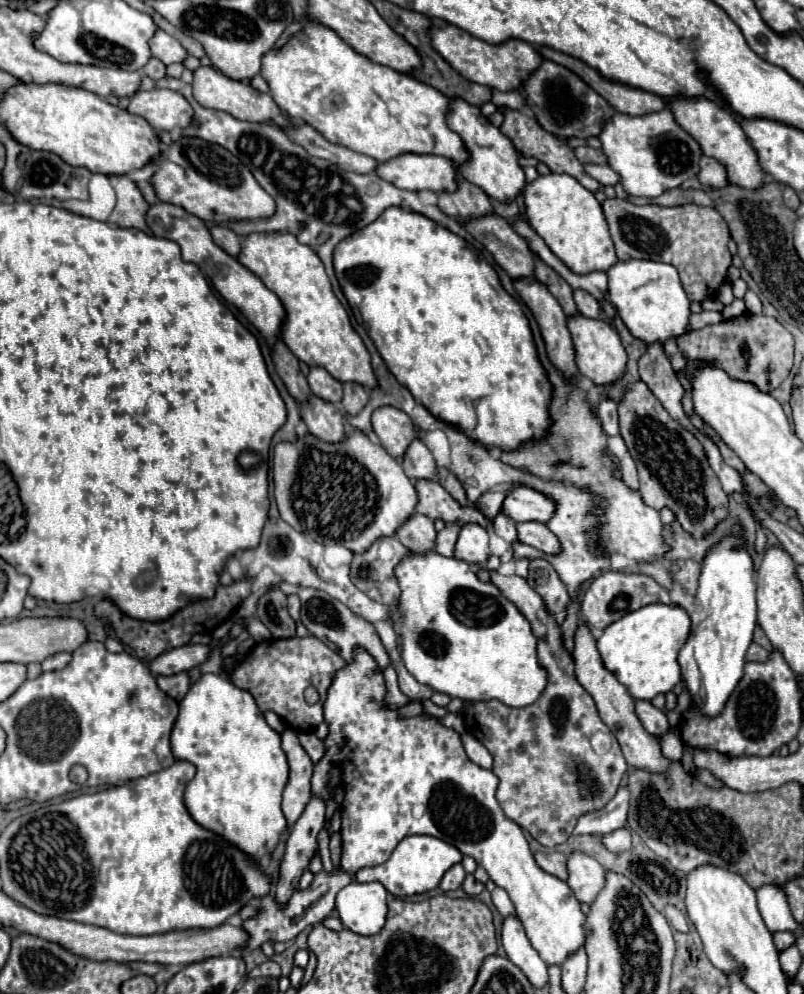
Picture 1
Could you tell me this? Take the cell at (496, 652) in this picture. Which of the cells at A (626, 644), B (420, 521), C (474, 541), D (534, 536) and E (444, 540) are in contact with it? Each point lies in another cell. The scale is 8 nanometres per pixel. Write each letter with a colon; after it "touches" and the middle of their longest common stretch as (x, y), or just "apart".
A: apart
B: touches (420, 554)
C: touches (464, 560)
D: apart
E: touches (443, 555)

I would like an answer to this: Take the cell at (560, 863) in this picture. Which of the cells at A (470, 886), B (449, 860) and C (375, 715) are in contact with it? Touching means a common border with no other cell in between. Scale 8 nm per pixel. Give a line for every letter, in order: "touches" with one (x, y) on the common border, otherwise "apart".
A: apart
B: apart
C: touches (546, 870)

